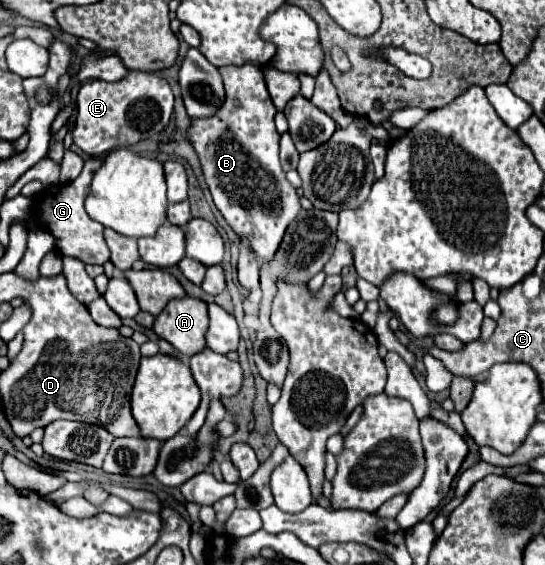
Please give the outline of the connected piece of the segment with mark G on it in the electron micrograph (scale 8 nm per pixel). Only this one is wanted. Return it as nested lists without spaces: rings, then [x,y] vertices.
[[[89,158],[83,166],[83,172],[77,176],[77,180],[69,184],[59,184],[57,190],[55,186],[45,188],[33,198],[33,214],[39,220],[39,224],[45,226],[49,234],[55,238],[57,252],[61,256],[77,258],[83,264],[105,264],[109,260],[109,248],[105,246],[105,240],[103,240],[103,226],[91,220],[83,206],[85,194],[89,192],[89,182],[93,174],[99,170],[99,166],[101,166],[101,160]]]

